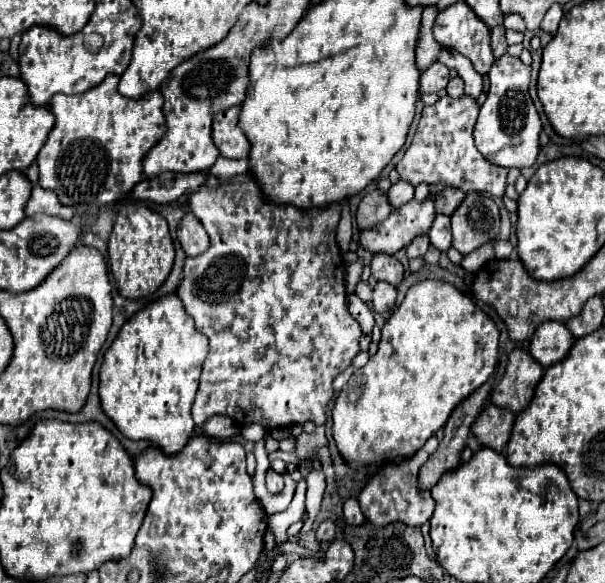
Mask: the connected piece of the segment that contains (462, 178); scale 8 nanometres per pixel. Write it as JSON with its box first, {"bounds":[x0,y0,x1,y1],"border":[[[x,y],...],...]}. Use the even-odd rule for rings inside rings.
{"bounds":[395,95,507,197],"border":[[[445,95],[435,105],[425,105],[413,141],[405,151],[403,159],[395,167],[399,177],[411,183],[413,187],[421,183],[451,185],[465,193],[479,191],[479,193],[489,193],[493,197],[503,197],[507,169],[485,159],[473,143],[473,129],[479,109],[481,107],[477,99],[469,95],[461,95],[457,99]]]}

